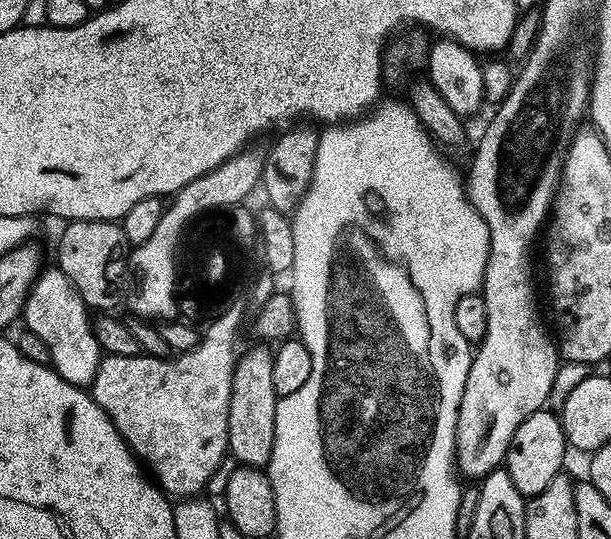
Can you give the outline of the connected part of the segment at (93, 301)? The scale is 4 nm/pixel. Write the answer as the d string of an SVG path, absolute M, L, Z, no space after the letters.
M151 195L150 197L142 197L142 201L136 202L132 208L130 208L130 213L126 213L122 220L122 226L124 226L124 231L120 228L121 224L119 222L113 221L111 219L73 219L71 222L67 224L68 227L64 232L60 235L60 244L56 247L56 259L55 262L58 264L59 269L62 273L66 273L66 277L70 277L70 281L76 286L78 289L78 293L83 297L84 303L89 309L96 313L112 313L115 312L115 307L125 302L126 299L126 290L124 291L124 279L126 283L126 276L130 271L130 263L126 258L126 247L124 251L124 235L129 239L129 244L135 245L141 243L142 241L146 241L146 237L150 237L150 233L154 233L154 225L158 225L158 221L162 221L162 213L164 212L164 208L166 206L165 200L158 195Z

